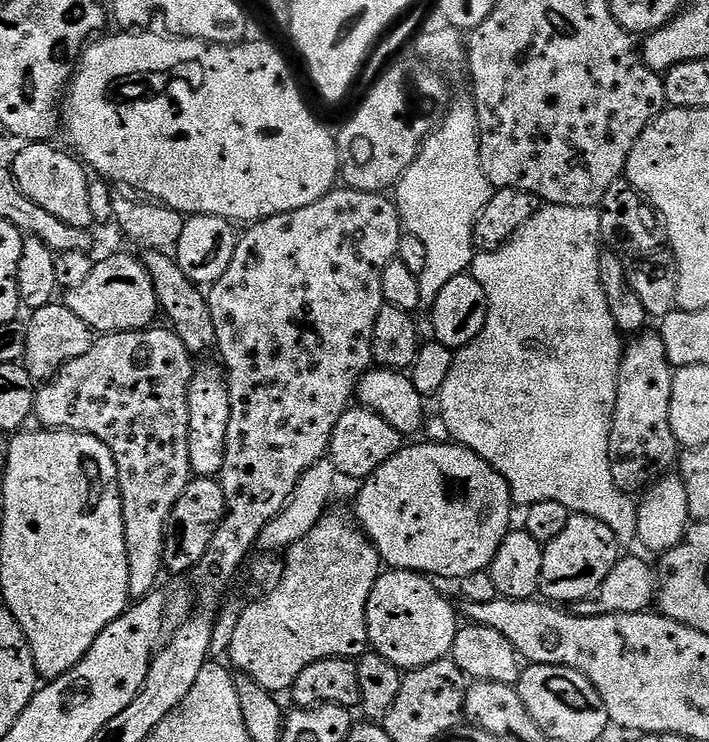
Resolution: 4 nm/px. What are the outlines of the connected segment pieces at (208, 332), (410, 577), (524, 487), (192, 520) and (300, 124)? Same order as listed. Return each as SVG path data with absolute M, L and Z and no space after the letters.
M145 251L142 259L154 282L159 311L169 320L165 321L170 325L172 331L178 334L178 338L182 338L182 346L186 346L186 350L196 358L200 358L203 352L213 351L216 348L214 318L210 318L208 298L202 291L201 285L186 278L186 274L182 274L182 270L168 252Z
M384 570L374 582L374 590L370 594L370 602L366 610L368 619L368 643L371 651L386 658L393 666L401 670L411 670L430 666L434 662L445 659L454 646L454 638L458 621L452 604L435 588L429 577L418 572L402 572Z
M544 204L506 242L506 246L497 252L477 251L472 257L470 275L486 290L488 299L488 317L486 326L465 348L459 349L453 355L450 374L446 374L446 382L442 386L438 403L440 403L440 416L444 419L444 428L449 432L451 439L468 448L478 458L482 458L502 478L506 478L508 489L512 495L513 505L529 506L540 502L560 502L572 514L598 518L598 522L606 522L610 530L614 530L614 538L621 546L628 546L636 540L638 530L637 501L631 495L616 488L614 474L610 470L610 430L612 429L612 415L618 398L618 374L620 373L620 358L622 355L622 333L617 328L614 318L610 314L610 302L606 302L606 290L602 290L600 281L600 254L602 241L600 238L600 209L583 208L582 206L558 206L557 204Z
M193 478L188 481L182 498L174 506L168 524L164 528L164 567L170 573L191 573L206 554L214 538L214 530L224 520L226 498L216 478Z
M120 30L117 36L101 35L85 47L77 65L72 83L62 101L62 132L68 135L71 151L97 177L113 185L123 186L136 194L143 194L167 208L173 208L189 216L217 216L233 222L265 220L278 214L302 210L310 202L318 202L337 187L340 176L340 152L336 148L336 136L328 133L312 117L304 105L296 80L284 61L284 56L272 44L207 44L204 40L188 40L185 36L169 36L156 30Z

